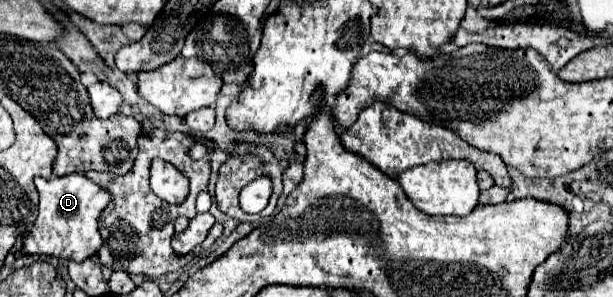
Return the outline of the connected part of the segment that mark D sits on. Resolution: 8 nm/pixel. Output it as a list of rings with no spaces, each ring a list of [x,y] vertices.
[[[83,174],[53,176],[49,180],[35,178],[39,192],[39,214],[31,232],[23,238],[27,254],[45,254],[61,260],[87,260],[103,244],[99,234],[99,216],[111,204],[111,192],[95,184]]]

